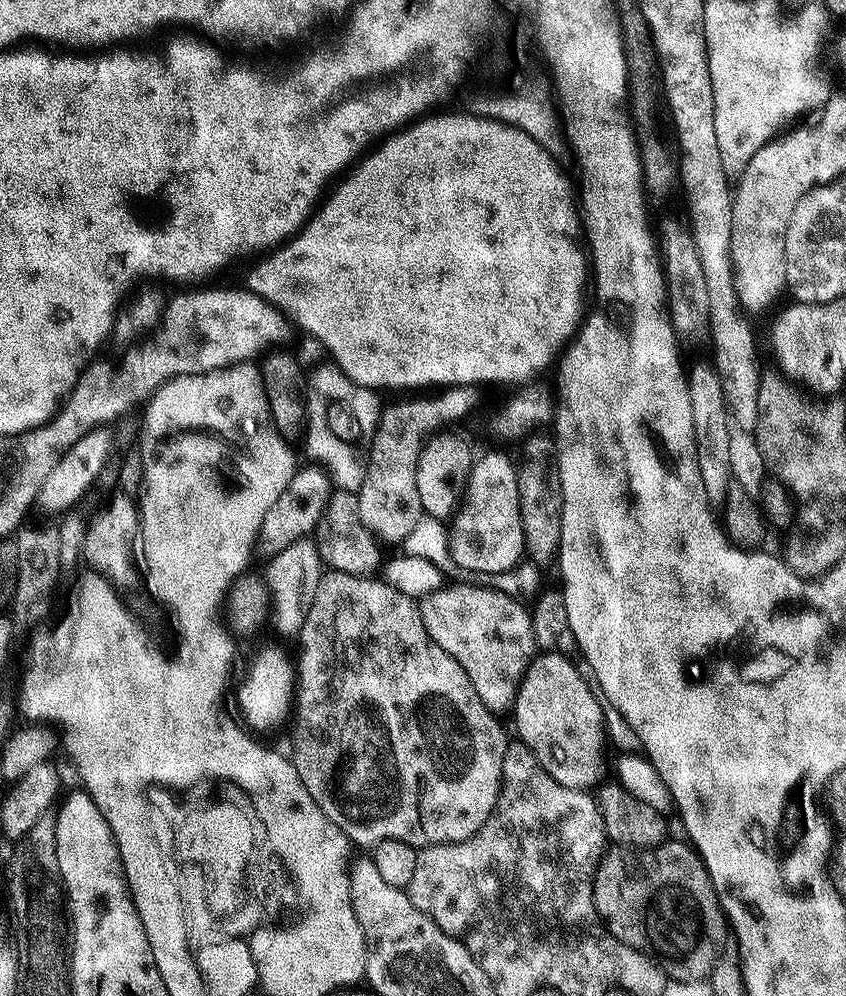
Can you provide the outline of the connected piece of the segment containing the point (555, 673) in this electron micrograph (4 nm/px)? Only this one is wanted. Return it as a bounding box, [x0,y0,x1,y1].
[516,652,605,790]

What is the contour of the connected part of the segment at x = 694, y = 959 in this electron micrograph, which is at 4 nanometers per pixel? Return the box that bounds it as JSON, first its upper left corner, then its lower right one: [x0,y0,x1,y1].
[592,838,730,980]

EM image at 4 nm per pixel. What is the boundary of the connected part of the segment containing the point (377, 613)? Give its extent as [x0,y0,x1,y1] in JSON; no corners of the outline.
[290,571,509,850]

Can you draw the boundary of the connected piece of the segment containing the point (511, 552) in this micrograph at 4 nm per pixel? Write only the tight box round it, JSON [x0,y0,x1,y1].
[447,452,525,574]

